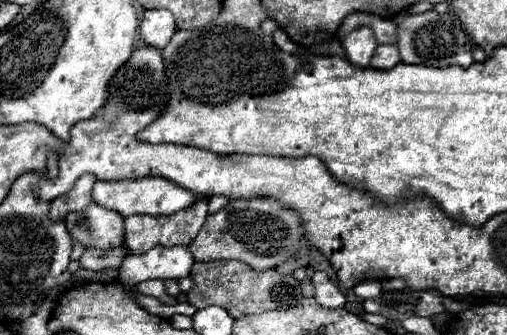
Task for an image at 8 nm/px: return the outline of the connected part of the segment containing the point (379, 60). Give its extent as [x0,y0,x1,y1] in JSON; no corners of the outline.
[371,45,399,69]

